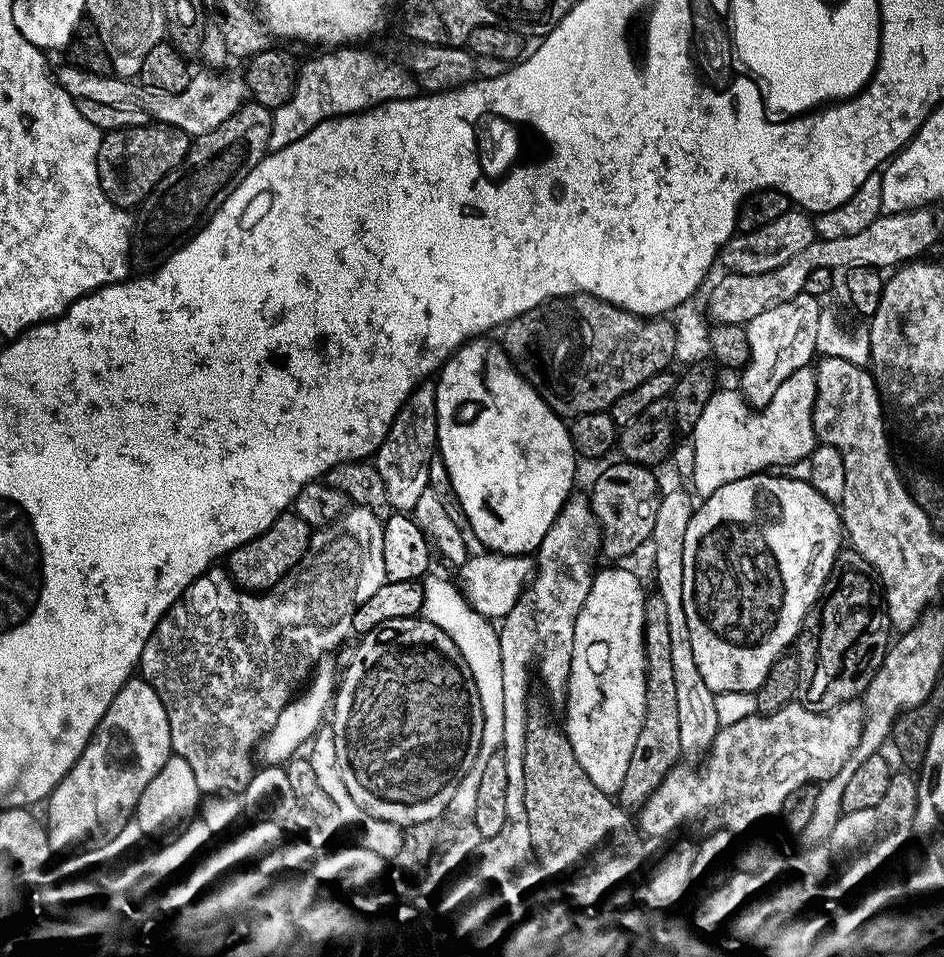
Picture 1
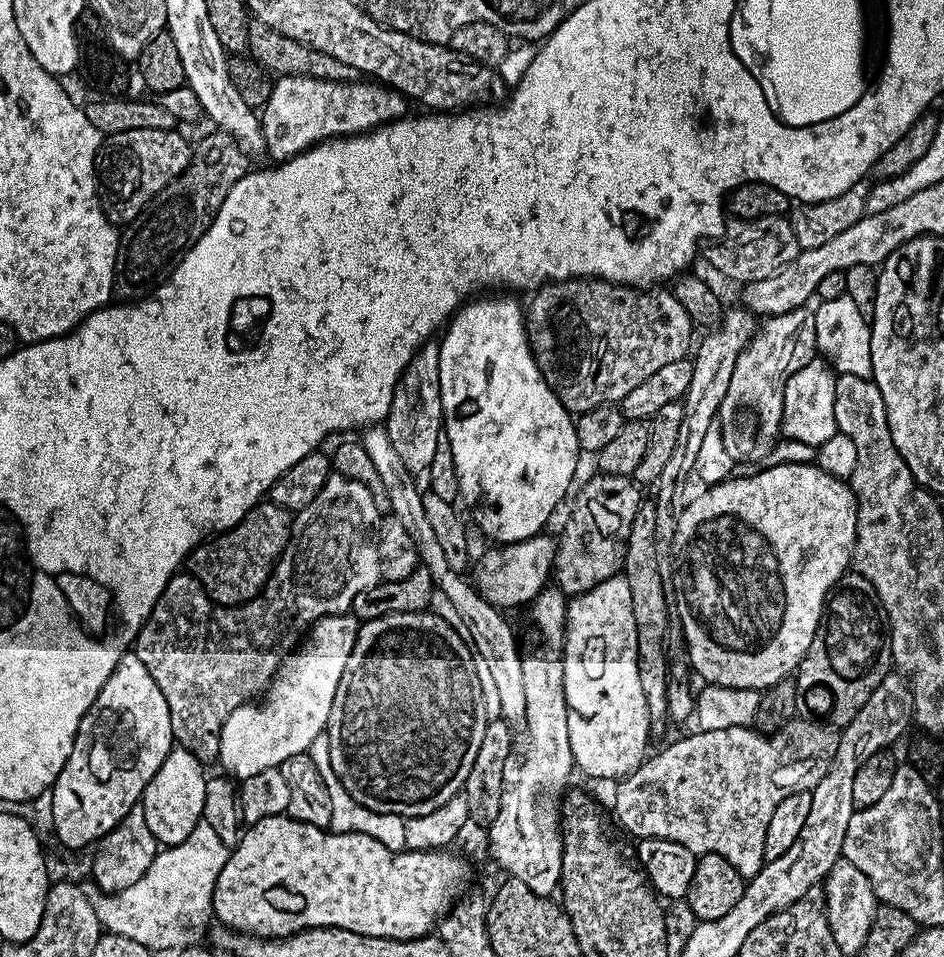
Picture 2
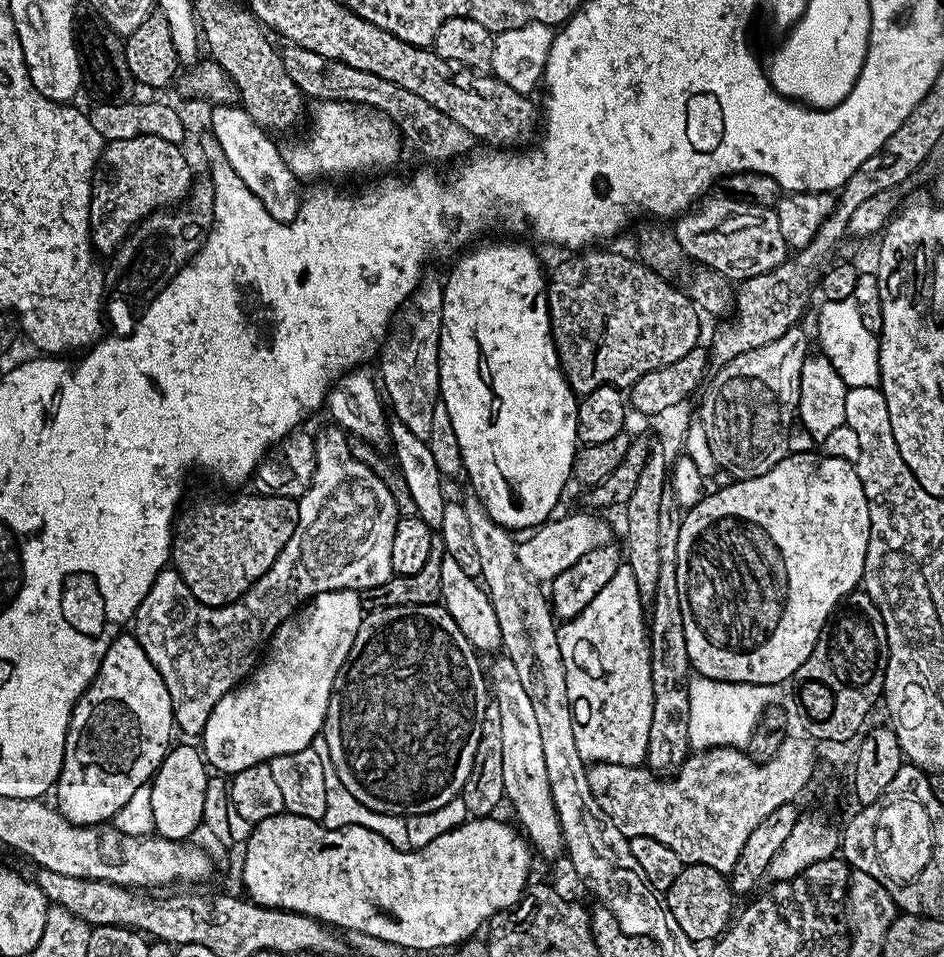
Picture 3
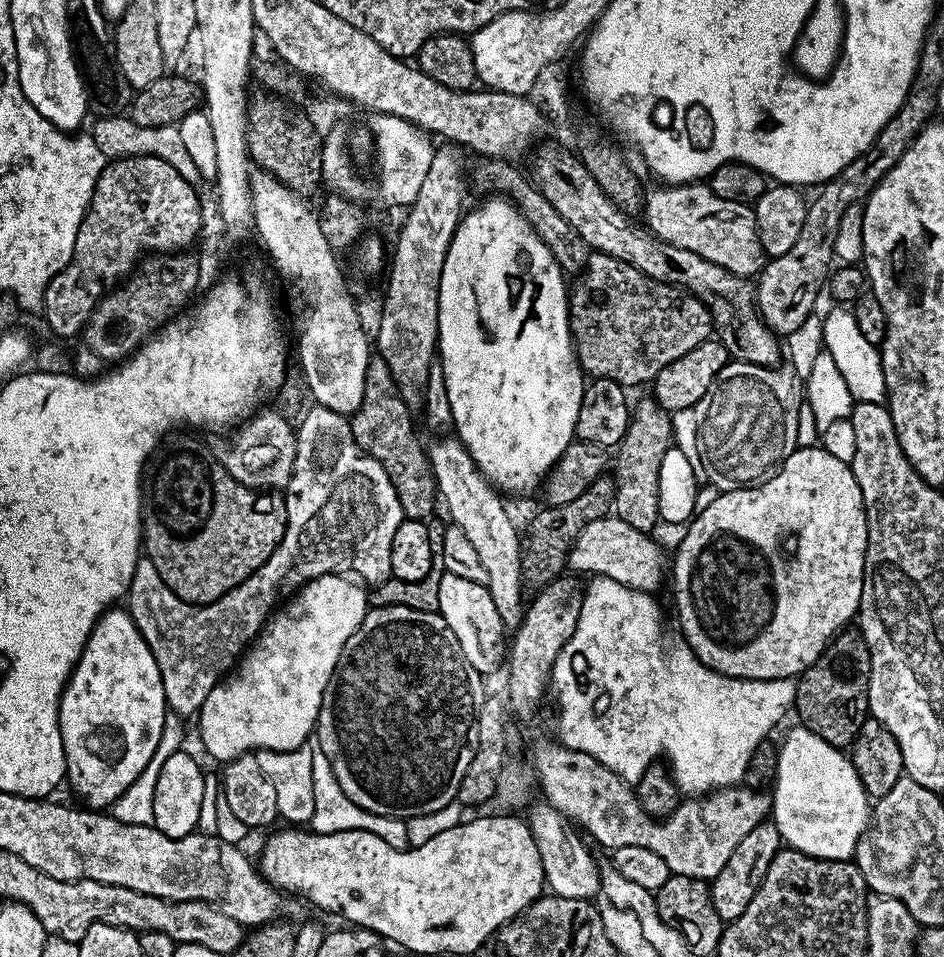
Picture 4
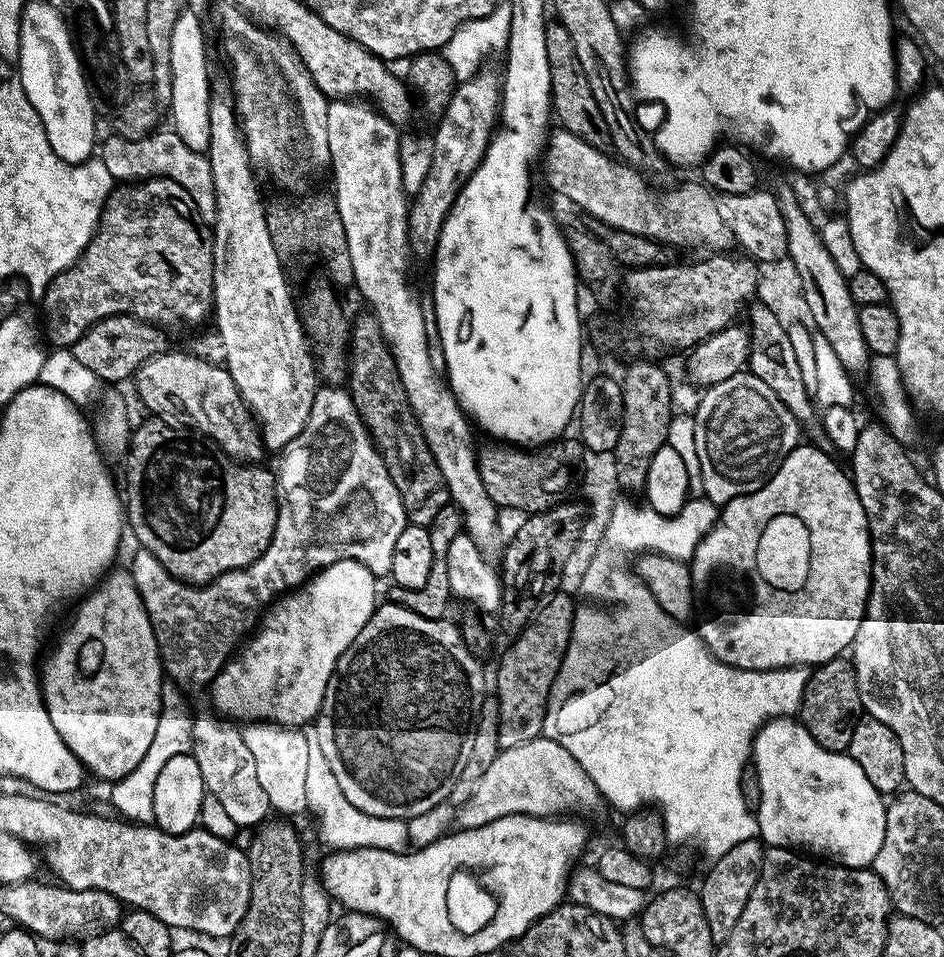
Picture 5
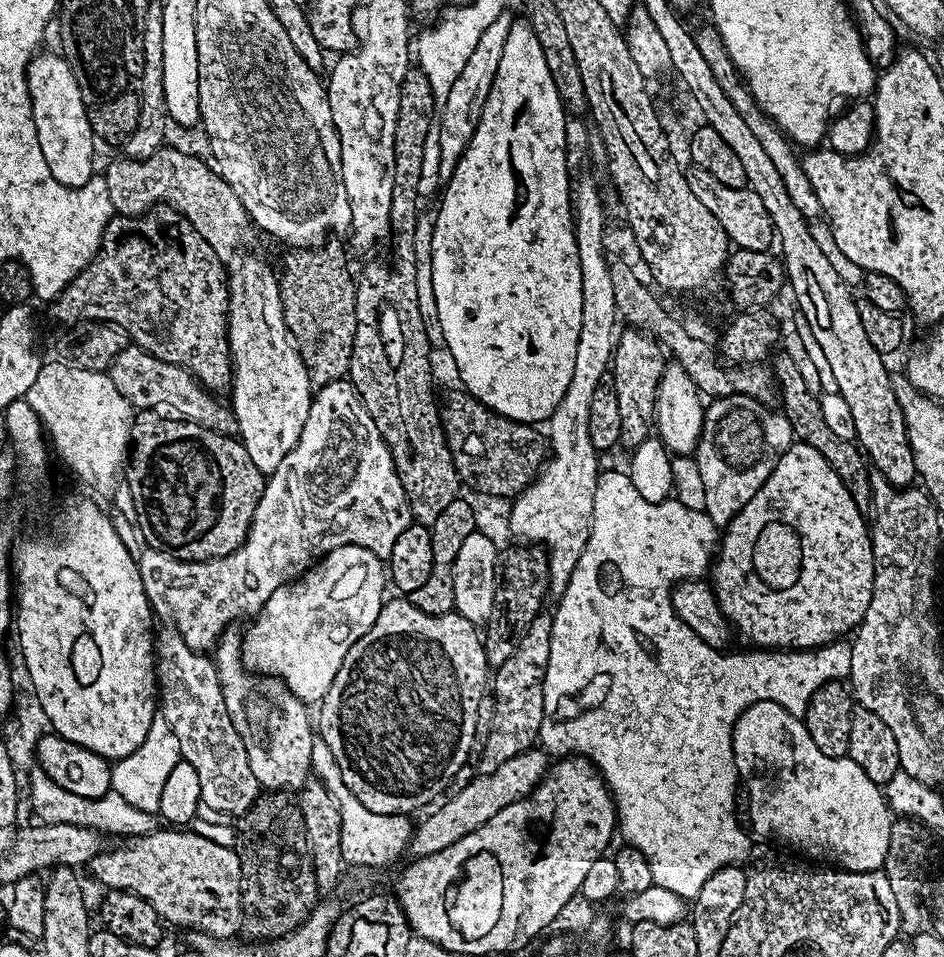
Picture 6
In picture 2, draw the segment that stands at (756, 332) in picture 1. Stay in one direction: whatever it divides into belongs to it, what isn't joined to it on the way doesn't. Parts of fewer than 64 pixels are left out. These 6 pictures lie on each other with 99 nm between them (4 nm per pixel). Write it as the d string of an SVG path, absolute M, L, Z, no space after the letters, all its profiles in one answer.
M808 306L795 308L781 316L767 317L759 325L756 335L749 341L748 346L741 350L718 415L722 446L737 465L756 464L771 454L776 439L781 439L782 436L784 384L792 374L810 363L817 352L815 311Z

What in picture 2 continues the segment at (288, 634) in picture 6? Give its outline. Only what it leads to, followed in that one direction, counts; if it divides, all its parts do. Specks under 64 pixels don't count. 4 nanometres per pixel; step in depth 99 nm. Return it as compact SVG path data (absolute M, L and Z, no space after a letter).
M351 614L324 616L321 620L317 620L307 633L308 641L297 652L289 651L281 659L280 669L273 676L263 697L264 704L252 702L243 704L241 708L230 714L230 718L226 718L220 731L218 764L225 768L221 769L229 777L243 782L254 774L262 774L262 770L279 768L282 762L286 762L286 758L294 758L294 754L307 752L314 738L318 738L318 734L328 727L330 706L334 706L334 694L338 690L342 670L346 670L346 658L350 658L350 650L354 650L357 631L358 621Z

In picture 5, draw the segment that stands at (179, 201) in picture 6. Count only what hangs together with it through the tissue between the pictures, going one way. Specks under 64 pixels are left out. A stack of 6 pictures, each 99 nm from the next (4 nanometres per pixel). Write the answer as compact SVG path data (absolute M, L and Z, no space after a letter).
M166 128L164 131L163 129L157 130L140 140L124 139L116 133L111 133L108 136L105 141L104 139L101 141L98 158L103 162L103 165L106 166L106 170L111 174L113 181L132 182L137 179L152 179L160 176L166 177L168 180L178 183L190 194L190 198L194 199L199 212L204 214L205 220L210 222L215 219L217 198L214 194L213 170L210 169L210 162L205 153L190 150L185 142L182 141L182 138L179 138L176 131L170 128Z

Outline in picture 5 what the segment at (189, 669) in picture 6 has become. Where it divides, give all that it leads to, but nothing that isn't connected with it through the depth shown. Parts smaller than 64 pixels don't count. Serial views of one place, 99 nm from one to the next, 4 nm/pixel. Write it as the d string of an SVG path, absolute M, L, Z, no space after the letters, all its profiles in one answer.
M197 715L192 721L191 756L202 770L207 795L220 803L220 808L240 828L255 829L269 819L270 809L265 791L258 783L254 757L246 746L241 729L219 715Z

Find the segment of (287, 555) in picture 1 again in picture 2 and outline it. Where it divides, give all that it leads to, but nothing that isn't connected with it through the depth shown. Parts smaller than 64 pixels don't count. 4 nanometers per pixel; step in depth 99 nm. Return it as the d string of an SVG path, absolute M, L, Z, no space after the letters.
M264 502L245 519L244 523L237 524L229 532L219 533L215 537L215 544L197 547L191 553L191 573L203 584L213 603L235 606L263 593L272 571L285 559L293 543L292 520L293 513L287 512L277 504Z

